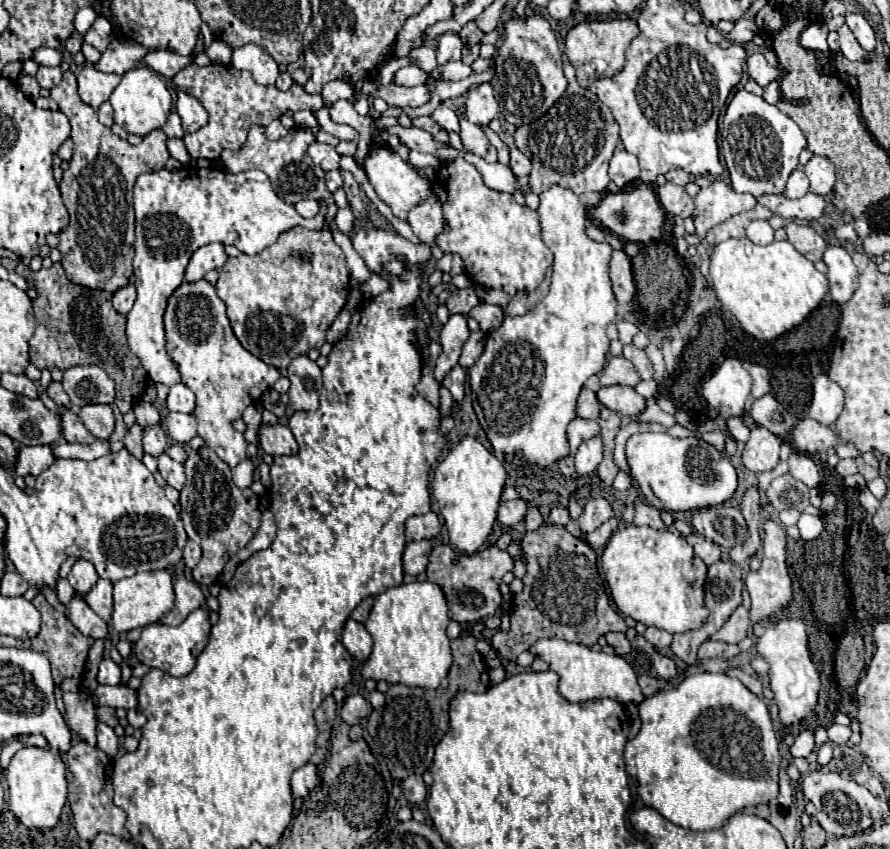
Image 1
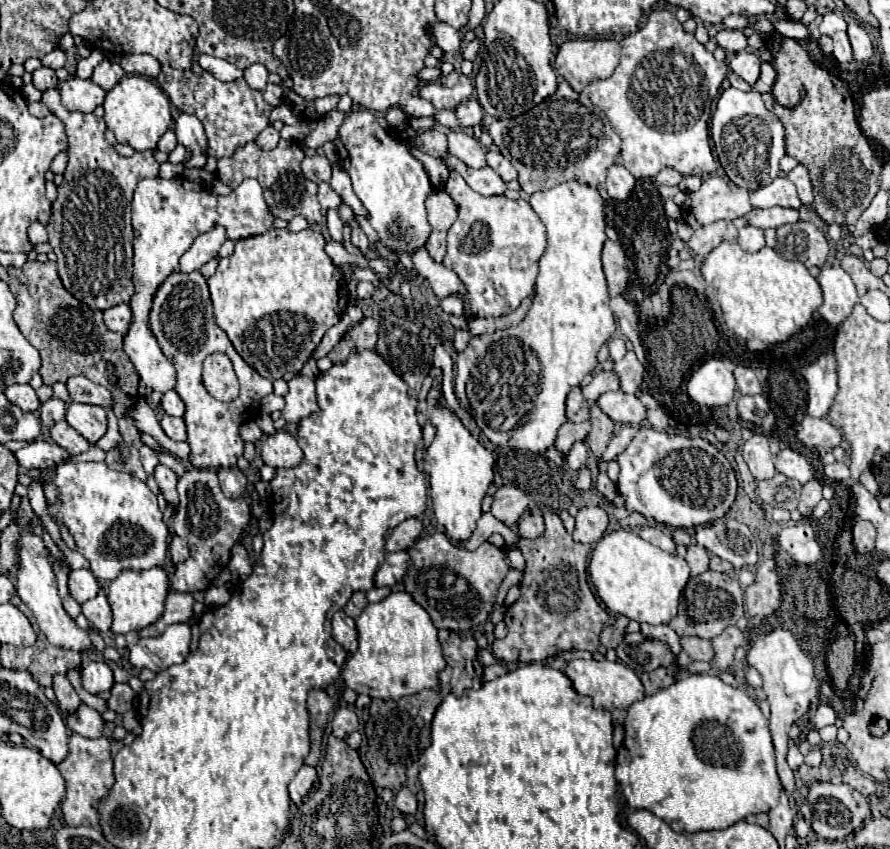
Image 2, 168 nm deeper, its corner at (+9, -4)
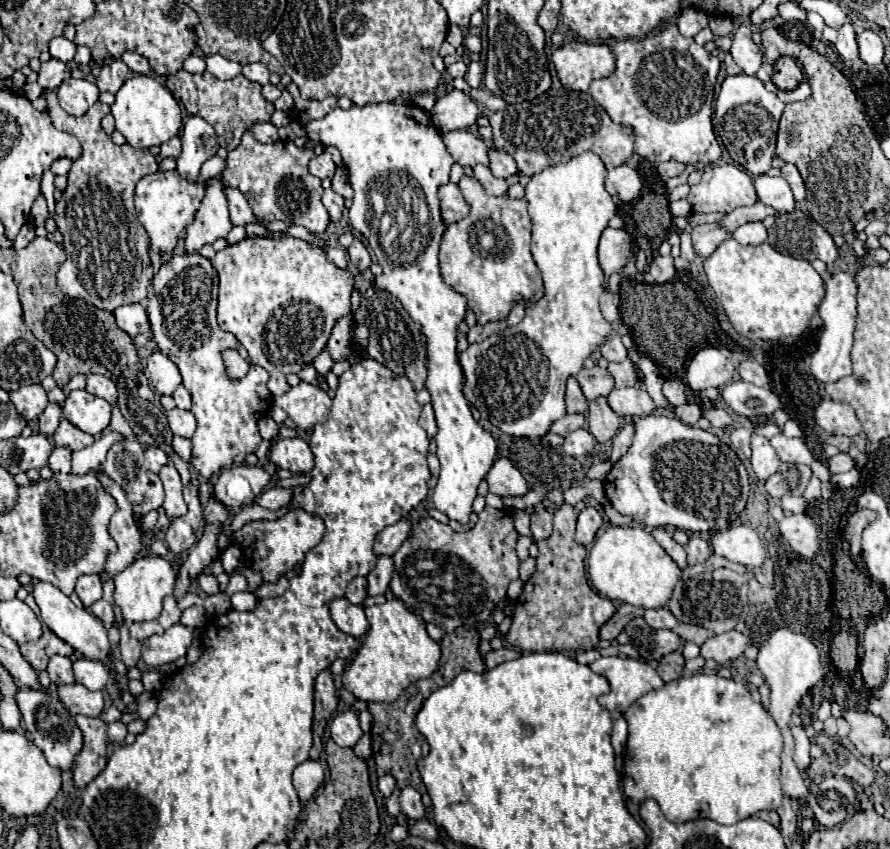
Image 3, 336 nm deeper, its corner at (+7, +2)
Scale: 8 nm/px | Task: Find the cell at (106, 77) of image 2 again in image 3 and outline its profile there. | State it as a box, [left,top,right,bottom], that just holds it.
[96,60,130,94]

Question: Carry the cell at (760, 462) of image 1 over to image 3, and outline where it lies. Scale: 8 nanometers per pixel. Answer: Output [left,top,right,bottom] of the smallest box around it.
[752,434,780,480]

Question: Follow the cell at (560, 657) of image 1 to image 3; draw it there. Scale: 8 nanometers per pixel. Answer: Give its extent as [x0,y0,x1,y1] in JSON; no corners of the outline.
[590,656,664,712]

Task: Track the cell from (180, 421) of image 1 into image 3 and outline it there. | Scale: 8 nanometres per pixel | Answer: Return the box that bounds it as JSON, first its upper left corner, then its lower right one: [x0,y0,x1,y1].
[166,408,196,438]

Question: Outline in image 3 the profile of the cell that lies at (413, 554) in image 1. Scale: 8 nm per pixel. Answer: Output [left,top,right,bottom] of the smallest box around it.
[366,556,394,596]

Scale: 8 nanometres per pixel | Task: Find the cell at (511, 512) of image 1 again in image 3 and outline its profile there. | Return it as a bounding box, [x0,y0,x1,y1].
[486,458,528,498]

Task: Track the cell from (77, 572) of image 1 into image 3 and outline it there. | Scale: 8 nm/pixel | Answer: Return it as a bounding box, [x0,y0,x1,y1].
[76,574,102,608]

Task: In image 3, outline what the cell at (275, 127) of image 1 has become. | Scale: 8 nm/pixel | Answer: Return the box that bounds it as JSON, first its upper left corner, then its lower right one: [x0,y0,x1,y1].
[250,122,280,144]

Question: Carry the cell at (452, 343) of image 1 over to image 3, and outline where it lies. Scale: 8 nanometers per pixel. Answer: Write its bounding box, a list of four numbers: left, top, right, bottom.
[420,404,436,438]

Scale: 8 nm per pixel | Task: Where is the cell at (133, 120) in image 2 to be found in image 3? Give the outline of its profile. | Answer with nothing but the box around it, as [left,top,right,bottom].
[110,74,182,148]

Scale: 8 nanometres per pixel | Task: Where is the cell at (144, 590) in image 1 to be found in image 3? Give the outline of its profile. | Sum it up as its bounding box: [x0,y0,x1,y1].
[114,554,176,624]

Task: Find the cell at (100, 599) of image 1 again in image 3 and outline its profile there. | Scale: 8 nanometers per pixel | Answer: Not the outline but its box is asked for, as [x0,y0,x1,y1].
[88,600,114,628]

